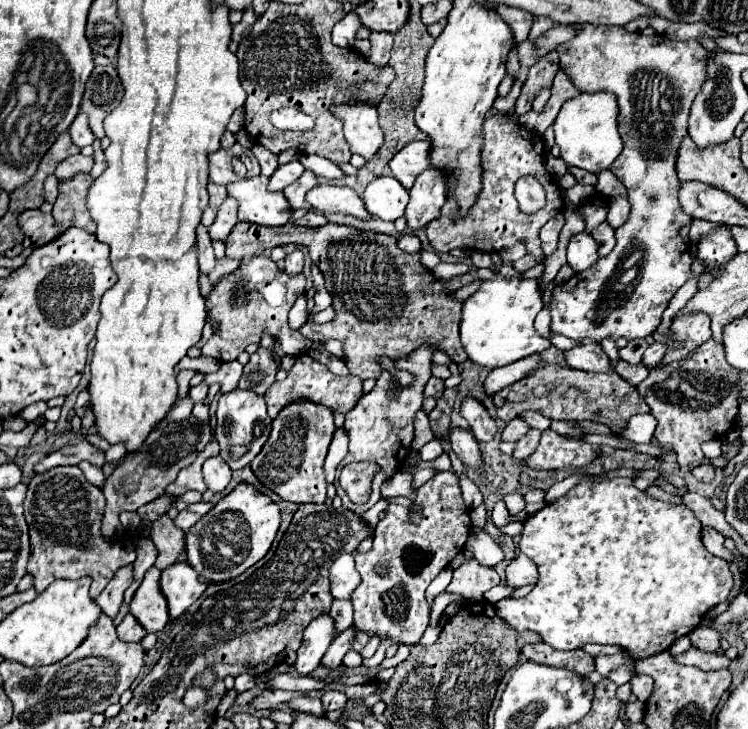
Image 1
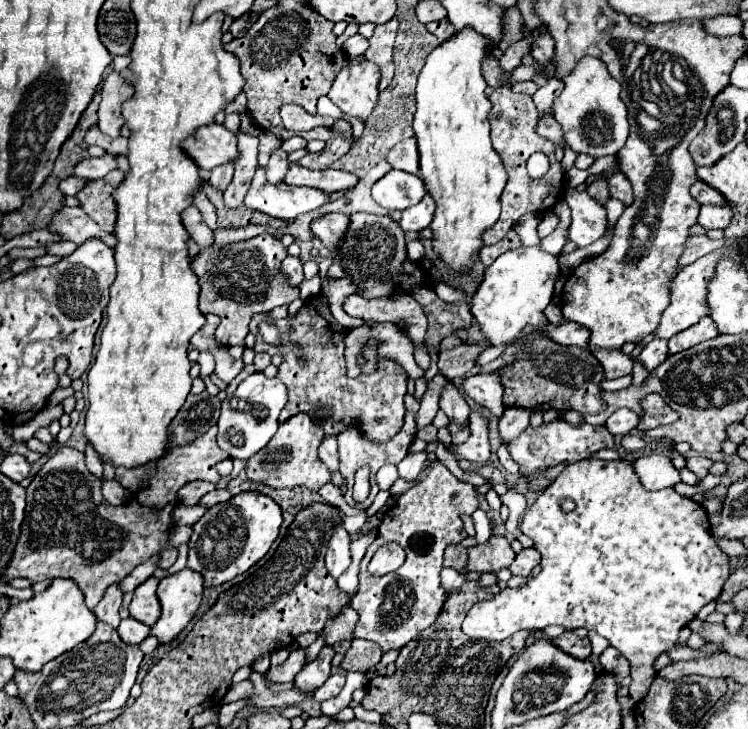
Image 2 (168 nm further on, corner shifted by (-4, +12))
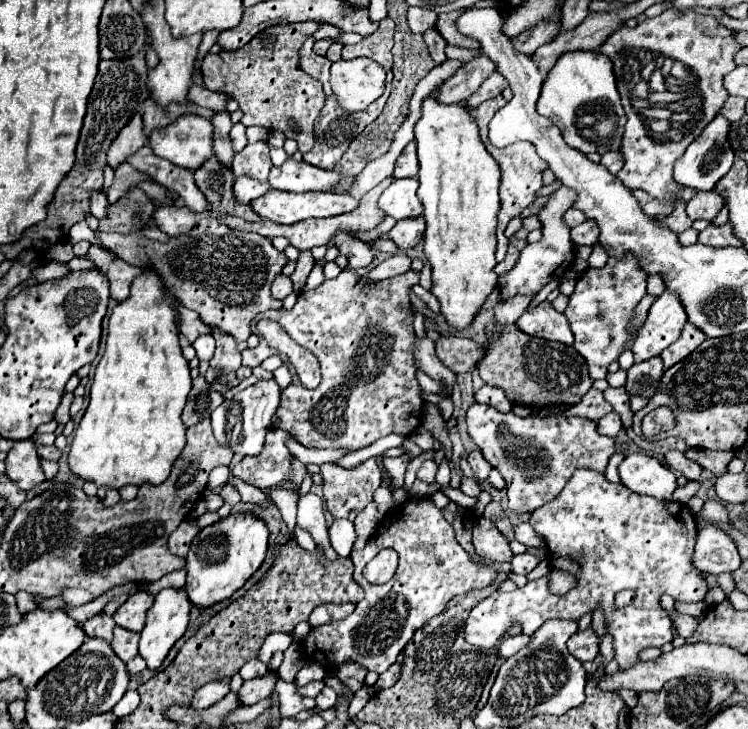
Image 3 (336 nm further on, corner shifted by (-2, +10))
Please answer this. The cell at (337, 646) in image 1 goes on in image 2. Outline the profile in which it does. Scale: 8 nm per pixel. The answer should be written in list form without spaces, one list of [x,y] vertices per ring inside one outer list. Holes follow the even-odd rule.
[[[324,646],[320,650],[320,654],[308,664],[302,668],[300,676],[296,676],[296,688],[300,690],[306,690],[306,692],[314,692],[316,688],[320,688],[326,678],[330,676],[330,666],[332,666],[332,658],[334,658],[334,648],[332,646]]]

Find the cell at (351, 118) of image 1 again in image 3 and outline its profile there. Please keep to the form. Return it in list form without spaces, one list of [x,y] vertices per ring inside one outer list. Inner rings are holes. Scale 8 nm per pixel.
[[[370,58],[340,60],[330,68],[330,86],[348,112],[366,110],[384,92],[384,68]]]

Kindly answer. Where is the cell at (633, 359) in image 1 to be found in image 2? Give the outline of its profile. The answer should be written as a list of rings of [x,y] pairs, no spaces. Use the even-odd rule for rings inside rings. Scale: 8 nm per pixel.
[[[632,358],[632,362],[634,362],[634,370],[632,370],[633,374],[633,382],[632,384],[636,386],[644,385],[646,378],[648,377],[649,372],[643,367],[644,364],[638,360],[638,358]]]

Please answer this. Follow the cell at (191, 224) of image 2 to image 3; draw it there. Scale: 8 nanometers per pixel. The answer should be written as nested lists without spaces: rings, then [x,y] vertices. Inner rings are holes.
[[[164,206],[154,212],[154,222],[164,234],[174,236],[186,234],[186,230],[190,230],[196,220],[194,214],[190,214],[190,210],[186,210],[184,206]]]

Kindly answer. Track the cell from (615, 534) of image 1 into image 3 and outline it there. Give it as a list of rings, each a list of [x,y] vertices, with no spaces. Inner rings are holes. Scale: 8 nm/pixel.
[[[592,470],[574,472],[574,478],[570,478],[558,498],[534,510],[534,514],[530,516],[530,526],[546,540],[552,568],[574,574],[578,578],[578,584],[566,596],[556,596],[548,590],[548,576],[536,582],[528,582],[524,588],[516,588],[514,592],[496,590],[492,596],[482,600],[468,616],[466,642],[476,648],[494,648],[512,626],[512,622],[518,622],[522,626],[522,632],[532,636],[542,626],[542,622],[550,618],[578,620],[582,614],[592,612],[600,606],[606,614],[608,632],[614,636],[616,662],[620,668],[626,668],[638,662],[640,650],[650,646],[660,648],[666,642],[672,642],[672,620],[660,606],[662,594],[670,594],[674,600],[682,602],[700,602],[708,592],[704,576],[698,574],[694,566],[690,566],[690,554],[694,554],[694,538],[698,532],[692,512],[678,502],[658,502],[656,498],[626,490],[624,484],[610,484],[604,474],[594,474]],[[626,588],[636,590],[636,598],[632,600],[632,604],[618,608],[614,604],[614,596]]]

